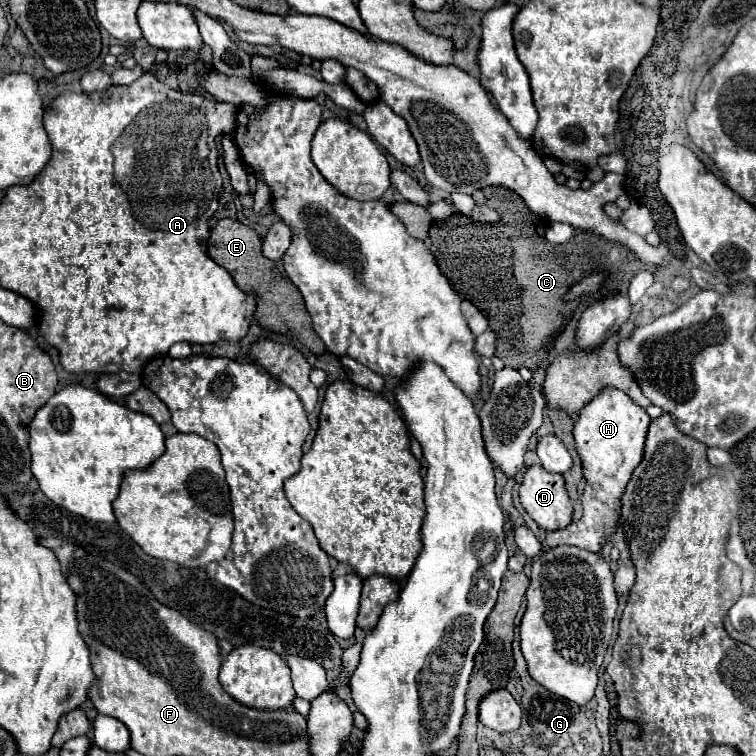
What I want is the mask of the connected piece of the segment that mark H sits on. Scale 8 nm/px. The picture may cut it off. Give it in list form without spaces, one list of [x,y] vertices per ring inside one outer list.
[[[604,388],[590,404],[586,404],[578,412],[574,424],[574,448],[582,460],[582,472],[586,478],[586,488],[580,498],[584,514],[578,522],[572,522],[568,528],[548,532],[546,544],[550,548],[568,544],[600,554],[610,536],[616,534],[620,522],[620,496],[624,494],[624,488],[632,478],[632,472],[644,456],[648,426],[650,416],[646,414],[646,410],[634,404],[622,390],[616,388]]]

